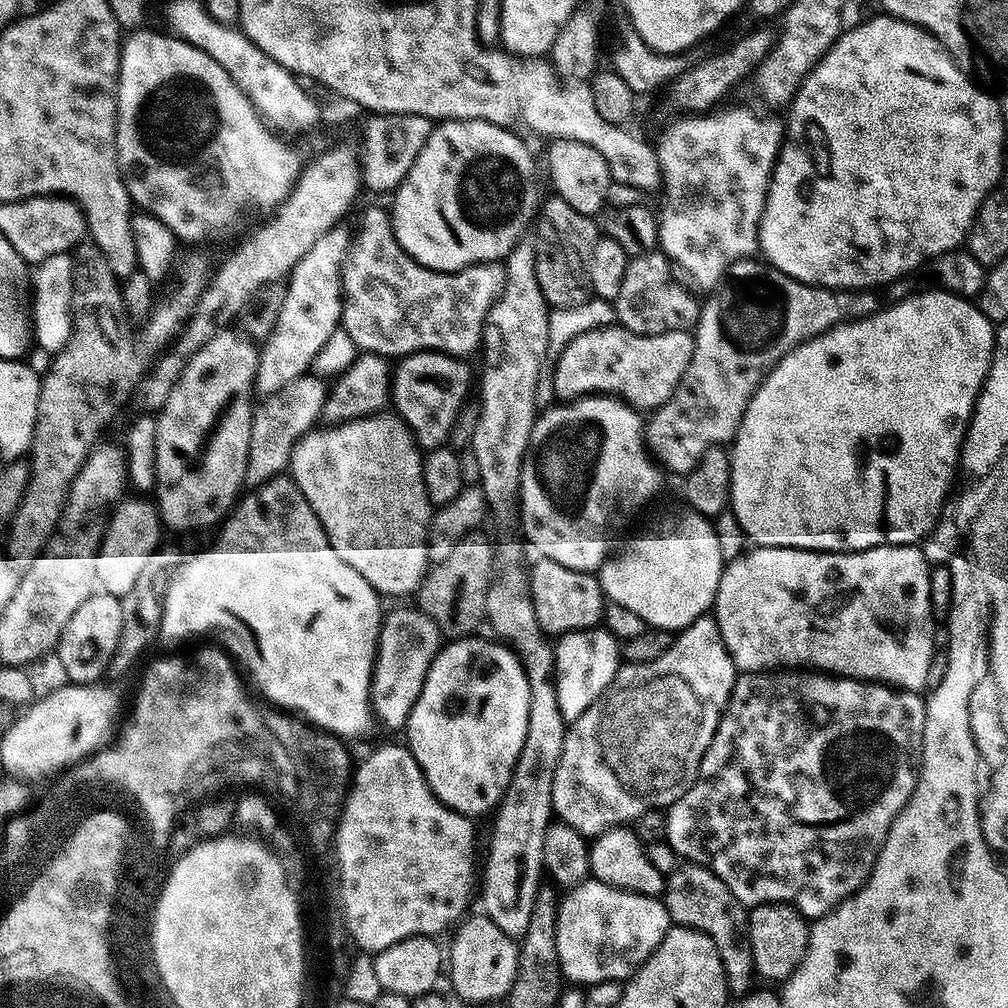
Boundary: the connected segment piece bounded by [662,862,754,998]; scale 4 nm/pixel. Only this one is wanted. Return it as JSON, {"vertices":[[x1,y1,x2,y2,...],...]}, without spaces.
{"vertices":[[684,862,666,877,662,899,673,925,693,928,710,937,722,958,729,993,736,998,745,995,753,987,754,981,748,912,745,905,740,904,734,894,730,894,726,882,700,864]]}

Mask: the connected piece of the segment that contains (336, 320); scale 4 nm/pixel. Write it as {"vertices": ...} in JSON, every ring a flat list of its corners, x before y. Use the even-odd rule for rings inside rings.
{"vertices":[[344,226,331,228,294,266,286,281,286,298,282,298,282,310,278,322,268,340,263,341,256,361,256,382,254,392,263,398,282,390,286,382,305,375,312,359,323,350,342,324,344,297,342,295,342,269,348,256,350,232]]}

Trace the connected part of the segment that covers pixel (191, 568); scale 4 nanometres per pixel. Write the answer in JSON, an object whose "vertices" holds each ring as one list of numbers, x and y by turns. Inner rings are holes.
{"vertices":[[278,475,249,492,252,493,248,497,245,495,233,507,227,519,223,521,216,545,213,548,206,549,205,552,198,553,193,560,191,557,176,579,173,580,171,586,168,587,168,593,164,599,164,609,162,610,159,639,165,640,168,644,176,644,179,640,188,640,191,636,200,636,203,632,214,631,215,628,220,632,236,632,240,627,244,627,248,632,244,632,240,636,241,657,239,656,239,659,242,664,242,659,244,659,245,665,243,664,243,667,246,672,246,667,248,667,249,673,247,672,247,675,250,680,250,675,252,675,253,681,251,680,251,683,254,688,254,683,256,683,257,689,255,688,255,691,257,693,260,691,268,699,269,705,283,709,287,713,295,714,317,729,339,738,364,736,371,730,372,724,374,725,372,702,368,699,368,695,372,689,372,668,376,664,376,640,380,636,381,597,370,586,370,582,366,582,366,578,362,578,362,574,358,574,358,570,346,566,346,562,342,562,342,558,338,558,334,546,330,546,330,542,318,522,314,510,310,510,310,502,306,502,306,498,298,490,298,486,287,475]]}

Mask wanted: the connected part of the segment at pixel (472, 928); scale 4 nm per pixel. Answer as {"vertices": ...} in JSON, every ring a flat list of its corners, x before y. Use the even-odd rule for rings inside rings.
{"vertices":[[470,916,451,933,452,945,446,948,446,976,448,974,452,979,457,1001,465,1000,468,1004,488,1004,491,1000,503,1001,512,989,518,970,520,949,517,941,498,930,498,926,494,926,489,916]]}

